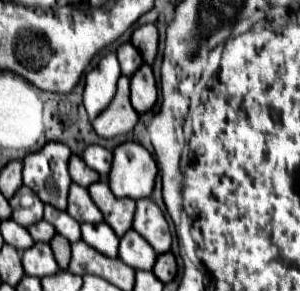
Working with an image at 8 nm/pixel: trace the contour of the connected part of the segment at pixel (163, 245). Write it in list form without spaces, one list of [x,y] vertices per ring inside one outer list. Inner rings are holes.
[[[144,198],[136,202],[136,216],[134,216],[134,224],[132,228],[144,236],[150,246],[156,250],[156,254],[164,254],[170,250],[172,244],[172,236],[170,236],[170,228],[168,222],[162,214],[162,210],[158,208],[158,204],[152,198]]]

